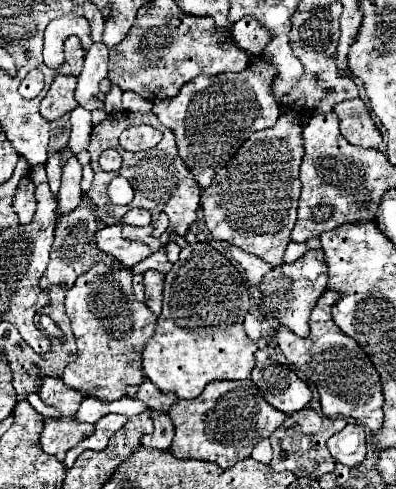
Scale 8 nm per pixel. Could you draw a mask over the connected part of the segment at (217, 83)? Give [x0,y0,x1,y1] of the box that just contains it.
[153,57,281,187]

